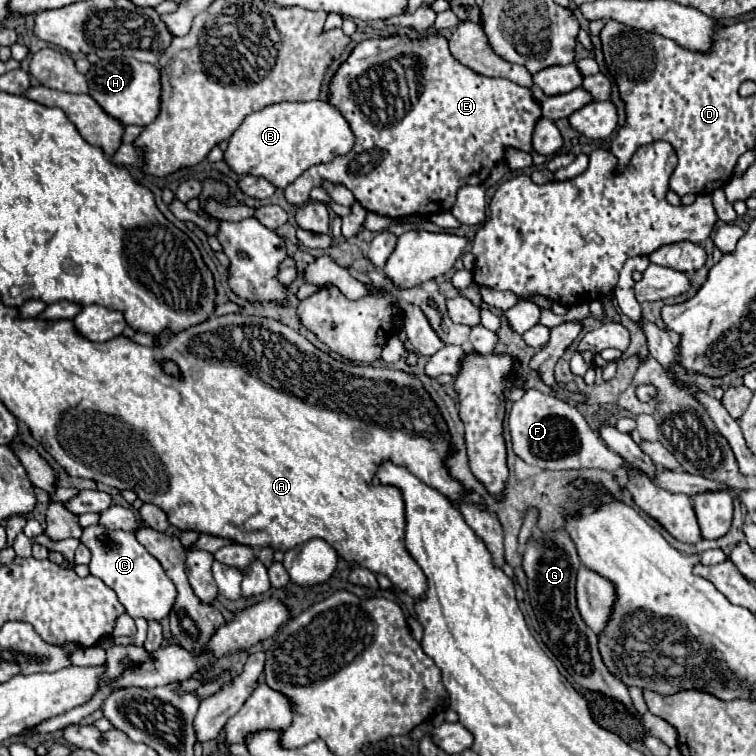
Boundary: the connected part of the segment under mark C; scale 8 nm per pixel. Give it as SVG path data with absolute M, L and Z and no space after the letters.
M97 524L97 526L83 528L83 534L79 540L91 550L91 562L89 562L91 574L101 578L111 590L115 590L119 602L125 606L131 618L145 618L145 620L161 622L163 618L169 616L177 598L177 588L167 578L159 560L153 558L137 542L137 538L131 532L107 530Z

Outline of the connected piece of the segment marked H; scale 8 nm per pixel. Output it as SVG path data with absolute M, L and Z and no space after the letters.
M111 58L111 60L99 60L95 62L89 72L85 74L89 96L115 120L119 120L123 126L135 124L145 126L151 124L157 118L159 98L161 98L161 82L157 66L139 62L135 58Z

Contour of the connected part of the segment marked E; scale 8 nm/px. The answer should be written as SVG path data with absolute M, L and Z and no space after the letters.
M435 32L421 40L389 36L359 42L329 82L329 104L333 104L347 120L355 144L345 156L311 166L289 184L285 188L289 204L307 204L311 200L309 192L323 186L325 180L349 188L367 212L389 218L405 214L431 216L451 210L457 188L465 184L483 184L491 168L505 160L505 148L509 146L533 154L533 164L547 162L547 158L539 156L531 146L531 132L541 116L541 106L533 100L529 88L521 88L505 78L481 76L471 68L465 68L461 62L453 60L447 40Z

